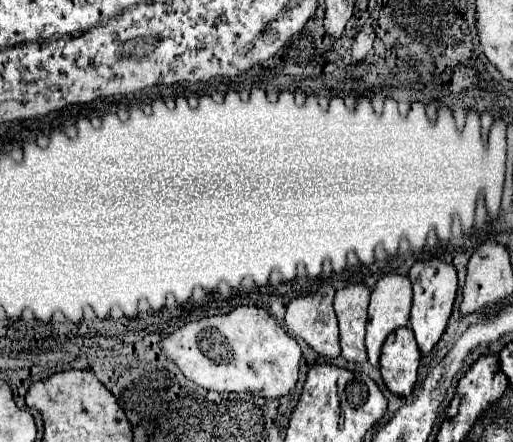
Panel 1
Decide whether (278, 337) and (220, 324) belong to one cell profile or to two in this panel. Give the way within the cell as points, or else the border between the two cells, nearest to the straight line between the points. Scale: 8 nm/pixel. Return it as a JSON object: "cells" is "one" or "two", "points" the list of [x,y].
{"cells":"one","points":[[246,336]]}

